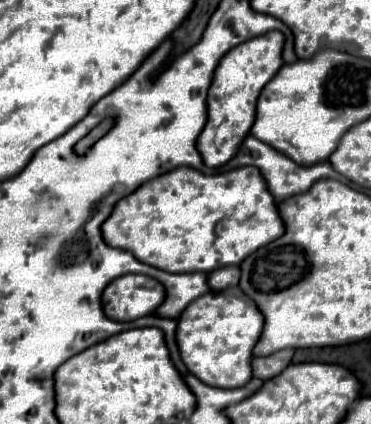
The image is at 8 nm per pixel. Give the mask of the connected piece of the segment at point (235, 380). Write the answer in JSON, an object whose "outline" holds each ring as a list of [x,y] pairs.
{"outline":[[[240,288],[200,296],[178,318],[178,346],[188,370],[208,386],[240,388],[252,380],[252,350],[262,334],[264,316]]]}

